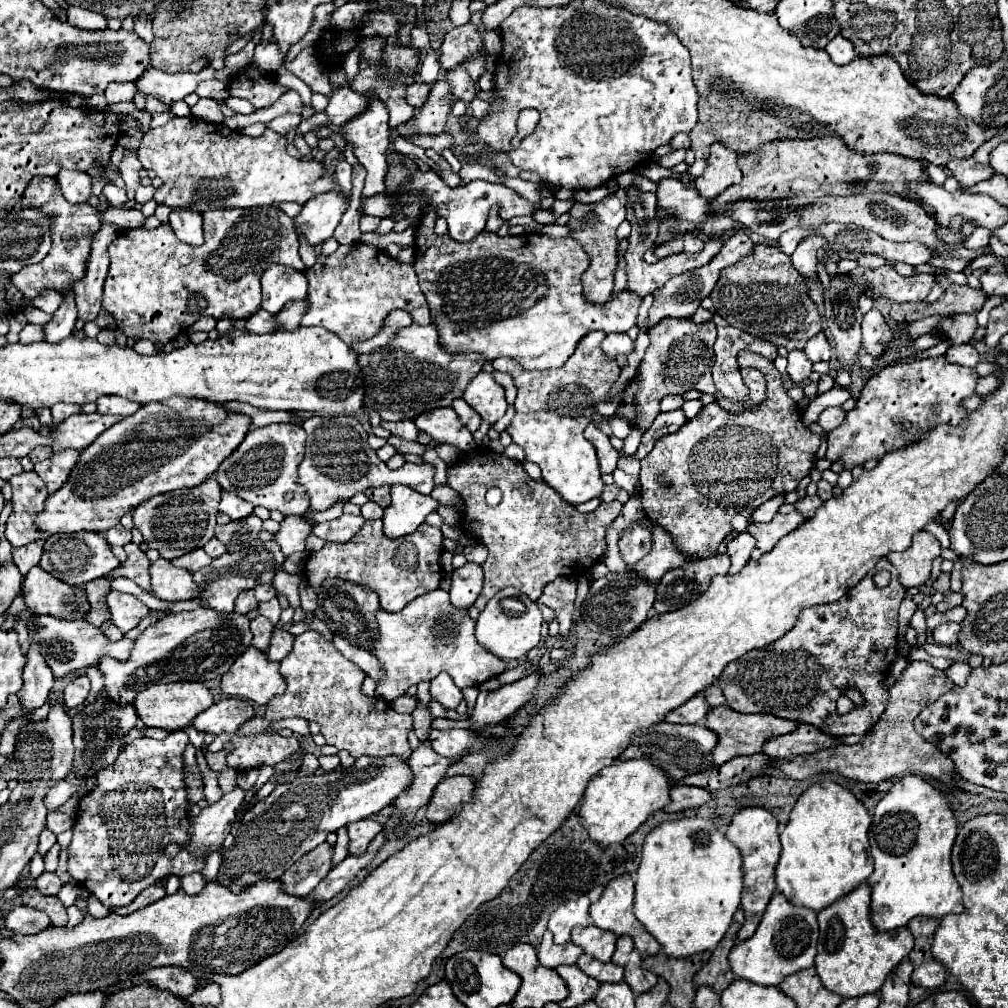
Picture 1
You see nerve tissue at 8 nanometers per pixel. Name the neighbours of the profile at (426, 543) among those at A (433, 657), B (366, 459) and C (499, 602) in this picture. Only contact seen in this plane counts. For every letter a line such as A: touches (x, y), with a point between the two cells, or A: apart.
A: touches (409, 603)
B: apart
C: apart

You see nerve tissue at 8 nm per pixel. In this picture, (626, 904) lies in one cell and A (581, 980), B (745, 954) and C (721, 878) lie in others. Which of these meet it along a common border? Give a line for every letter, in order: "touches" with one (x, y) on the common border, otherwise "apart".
A: apart
B: apart
C: touches (639, 920)

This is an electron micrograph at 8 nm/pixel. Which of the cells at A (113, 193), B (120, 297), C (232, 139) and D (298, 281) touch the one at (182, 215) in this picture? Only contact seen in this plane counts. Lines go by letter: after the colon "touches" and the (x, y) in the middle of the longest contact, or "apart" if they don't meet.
A: apart
B: touches (186, 242)
C: touches (188, 207)
D: apart

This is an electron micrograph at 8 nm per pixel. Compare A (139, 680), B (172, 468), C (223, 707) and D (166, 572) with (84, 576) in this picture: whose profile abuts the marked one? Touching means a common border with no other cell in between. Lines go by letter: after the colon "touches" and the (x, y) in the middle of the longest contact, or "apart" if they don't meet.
A: apart
B: touches (78, 532)
C: apart
D: apart

